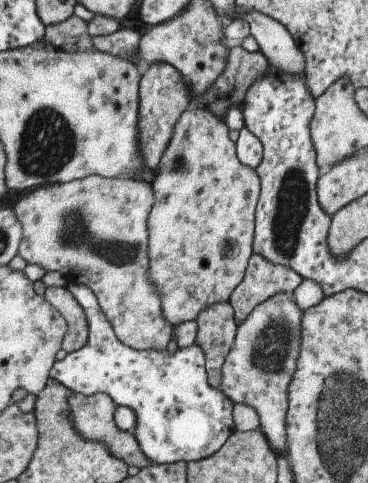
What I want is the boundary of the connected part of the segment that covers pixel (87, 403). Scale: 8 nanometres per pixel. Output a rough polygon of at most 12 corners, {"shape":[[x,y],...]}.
{"shape":[[108,393],[69,396],[75,429],[128,466],[151,460],[118,428]]}

